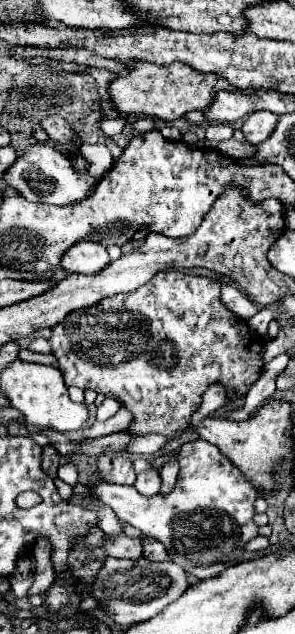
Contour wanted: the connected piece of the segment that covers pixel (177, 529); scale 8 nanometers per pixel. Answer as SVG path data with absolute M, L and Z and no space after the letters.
M192 441L186 443L180 449L178 455L180 463L180 475L176 481L176 487L170 495L154 495L154 497L144 497L140 495L134 487L128 485L114 485L108 481L98 481L92 489L94 497L100 499L104 505L108 505L116 517L136 529L140 529L146 537L154 537L160 543L164 543L170 559L178 563L190 577L194 579L210 579L220 575L224 569L240 563L240 557L244 553L244 547L250 539L258 535L258 525L254 523L254 501L256 501L256 491L248 485L248 481L230 465L230 459L220 453L218 447L210 445L208 441Z

